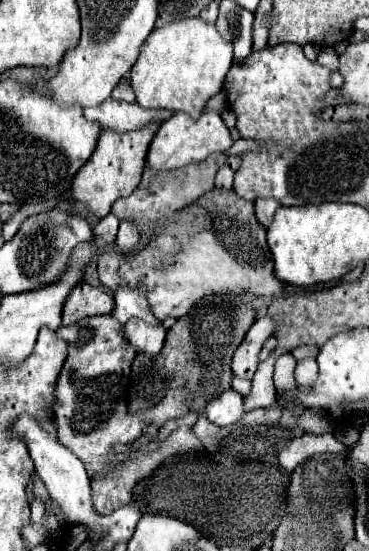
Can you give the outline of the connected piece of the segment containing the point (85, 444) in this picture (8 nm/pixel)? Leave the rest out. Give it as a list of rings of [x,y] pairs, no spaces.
[[[107,314],[83,318],[57,330],[69,346],[69,356],[55,386],[53,414],[57,422],[57,436],[63,446],[67,446],[75,456],[79,456],[81,462],[85,462],[91,476],[93,508],[101,516],[129,504],[137,482],[149,478],[167,458],[205,450],[201,440],[193,434],[191,426],[179,426],[157,446],[157,450],[149,450],[147,458],[129,458],[119,468],[109,460],[109,454],[117,454],[115,444],[131,444],[143,436],[145,426],[163,428],[167,422],[183,418],[187,412],[191,412],[193,400],[187,390],[171,390],[159,404],[153,406],[153,410],[141,410],[137,414],[129,412],[125,392],[129,384],[131,362],[137,350],[127,342],[123,328],[125,326],[117,322],[117,318]]]

